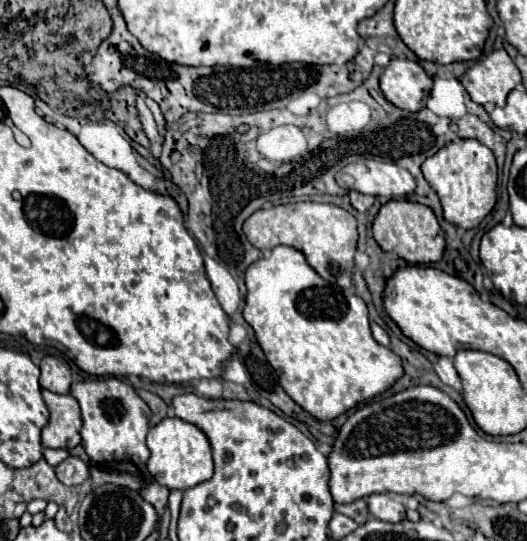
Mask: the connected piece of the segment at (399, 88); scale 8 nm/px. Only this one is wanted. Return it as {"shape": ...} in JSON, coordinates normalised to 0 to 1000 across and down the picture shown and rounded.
{"shape":[[[748,105],[721,142],[729,179],[767,205],[797,205],[808,198],[808,179],[820,168],[820,142],[778,109]]]}

